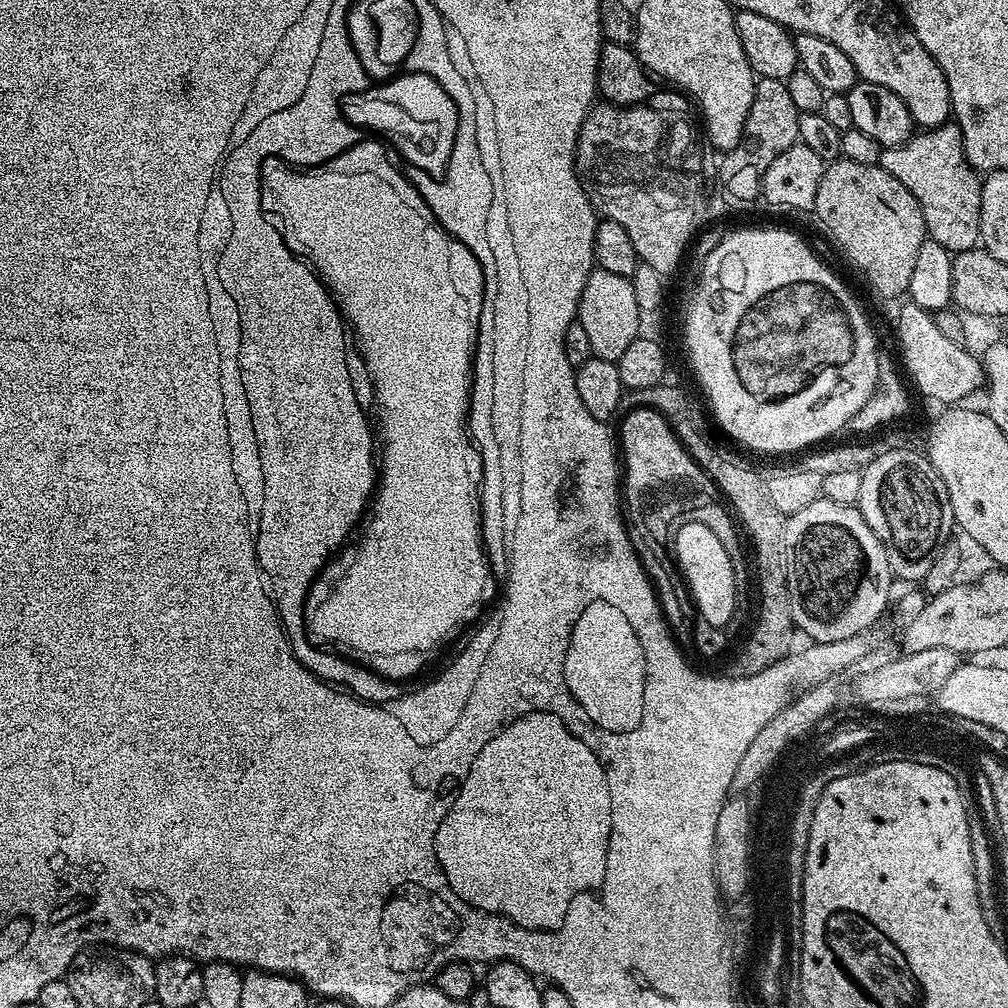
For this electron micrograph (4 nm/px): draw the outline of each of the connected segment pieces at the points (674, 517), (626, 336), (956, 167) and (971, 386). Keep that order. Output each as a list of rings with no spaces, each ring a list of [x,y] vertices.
[[[636,406],[633,407],[629,412],[632,413],[630,413],[629,416],[626,417],[625,420],[620,424],[620,436],[618,432],[618,448],[622,453],[622,500],[626,505],[626,516],[627,519],[634,522],[638,528],[642,528],[644,530],[644,533],[646,533],[650,538],[650,542],[658,544],[659,552],[662,554],[669,554],[670,548],[666,542],[668,540],[669,543],[670,536],[669,533],[668,536],[666,533],[664,533],[664,528],[669,528],[669,530],[675,529],[677,525],[679,525],[685,518],[699,513],[696,512],[699,510],[699,508],[706,507],[707,504],[712,500],[712,492],[714,496],[714,485],[710,477],[708,477],[703,468],[701,468],[699,462],[696,461],[696,459],[694,459],[694,457],[690,455],[686,449],[684,449],[683,442],[676,437],[676,431],[674,431],[674,429],[668,425],[668,420],[663,416],[662,413],[656,411],[655,408],[650,408],[647,406]]]
[[[596,266],[591,271],[585,275],[578,292],[578,322],[582,330],[586,330],[586,338],[590,338],[590,350],[595,359],[619,362],[622,354],[626,354],[626,346],[638,339],[642,329],[642,313],[634,298],[634,286],[629,277],[610,274],[610,270],[605,268]]]
[[[955,122],[939,128],[917,131],[905,144],[885,148],[880,153],[881,168],[885,168],[922,206],[926,233],[938,246],[950,253],[965,252],[980,244],[981,177],[966,158],[960,128]]]
[[[904,302],[896,316],[896,336],[900,339],[900,352],[904,355],[903,371],[914,388],[916,383],[916,388],[922,395],[929,396],[932,400],[941,400],[944,406],[952,406],[967,401],[964,399],[971,392],[976,392],[979,388],[981,391],[985,383],[981,361],[946,338],[936,325],[933,313],[914,303]]]

